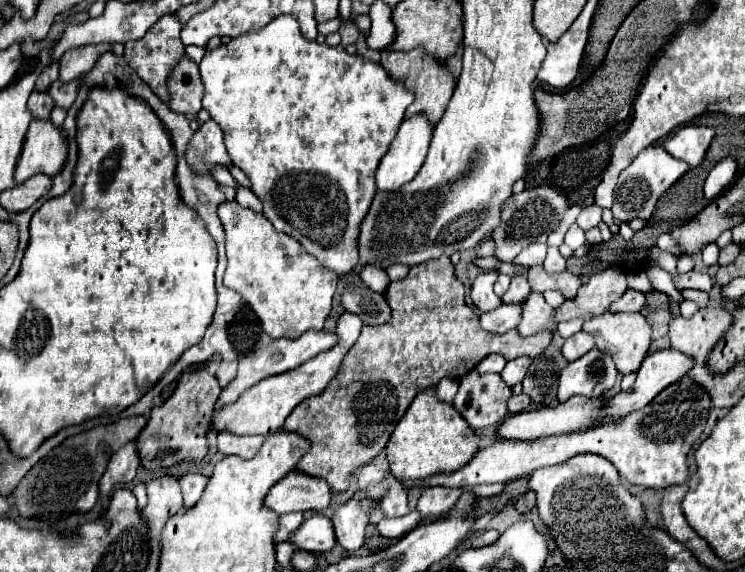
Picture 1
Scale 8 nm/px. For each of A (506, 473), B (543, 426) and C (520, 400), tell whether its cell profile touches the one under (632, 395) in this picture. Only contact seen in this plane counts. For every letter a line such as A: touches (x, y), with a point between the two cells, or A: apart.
A: touches (648, 402)
B: touches (604, 411)
C: apart

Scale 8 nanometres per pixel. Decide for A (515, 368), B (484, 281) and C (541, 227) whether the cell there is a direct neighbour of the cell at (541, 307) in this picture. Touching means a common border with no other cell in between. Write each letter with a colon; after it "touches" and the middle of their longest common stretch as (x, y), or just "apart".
A: apart
B: apart
C: apart

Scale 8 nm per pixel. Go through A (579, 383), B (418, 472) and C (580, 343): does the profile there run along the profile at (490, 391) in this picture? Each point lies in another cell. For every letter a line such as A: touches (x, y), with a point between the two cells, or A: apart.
A: apart
B: touches (462, 417)
C: apart

